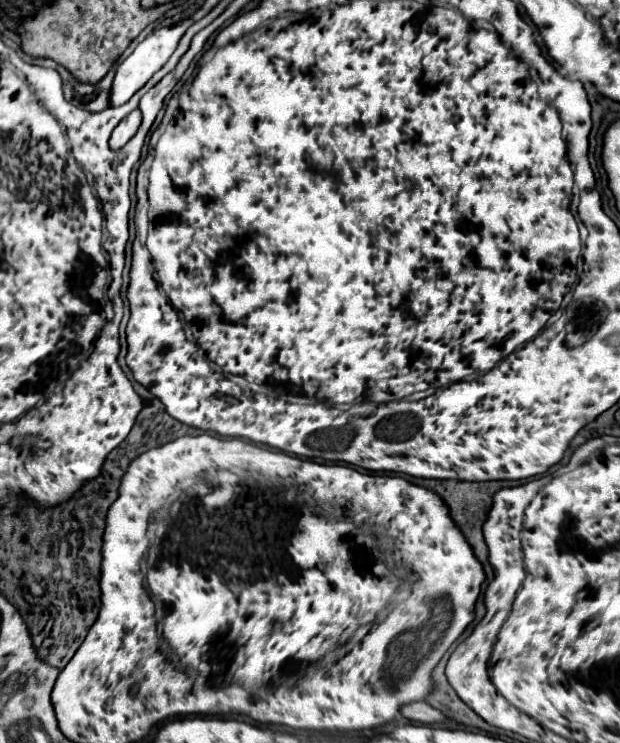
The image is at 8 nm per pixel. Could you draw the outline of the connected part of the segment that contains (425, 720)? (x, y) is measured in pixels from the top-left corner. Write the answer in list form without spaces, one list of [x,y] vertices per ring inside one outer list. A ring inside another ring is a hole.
[[[412,702],[404,708],[400,708],[400,716],[408,718],[408,720],[416,720],[422,724],[434,724],[434,722],[444,722],[444,714],[438,712],[436,708],[432,708],[430,704],[424,702]]]

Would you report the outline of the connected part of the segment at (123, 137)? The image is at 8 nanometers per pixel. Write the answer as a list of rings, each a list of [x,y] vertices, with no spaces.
[[[134,110],[132,114],[128,114],[128,116],[118,124],[118,128],[112,132],[112,136],[110,136],[110,148],[112,148],[112,150],[120,150],[122,146],[126,146],[126,142],[136,134],[136,130],[138,130],[138,126],[140,126],[140,120],[142,120],[140,110]]]

